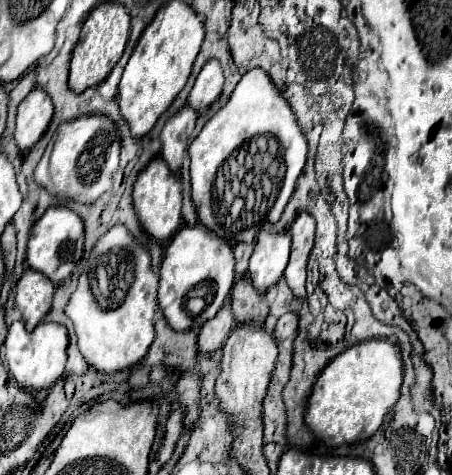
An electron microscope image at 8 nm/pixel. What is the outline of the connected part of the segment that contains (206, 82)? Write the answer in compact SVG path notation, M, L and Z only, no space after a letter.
M210 59L210 63L204 65L204 69L200 71L194 89L190 91L188 97L188 105L196 111L200 109L208 109L222 93L222 85L224 85L224 75L222 75L222 67L216 59Z

